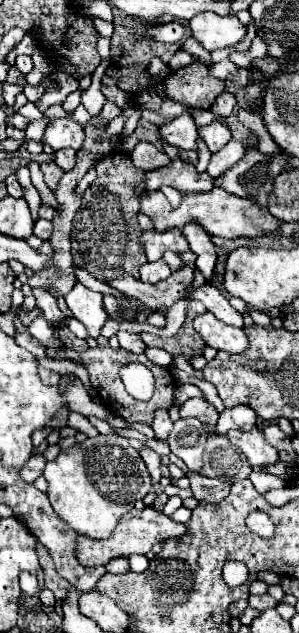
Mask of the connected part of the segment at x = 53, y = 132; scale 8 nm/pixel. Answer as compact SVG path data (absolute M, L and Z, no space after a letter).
M72 117L56 119L48 123L44 133L44 143L50 145L54 151L64 147L72 147L74 151L78 151L84 143L84 127L76 123Z

